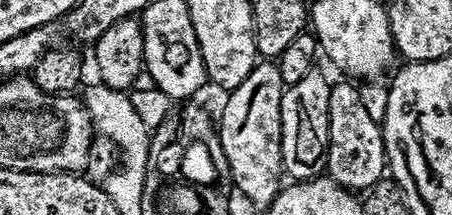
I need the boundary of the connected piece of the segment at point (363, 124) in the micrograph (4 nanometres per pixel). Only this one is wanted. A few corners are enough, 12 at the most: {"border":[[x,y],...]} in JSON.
{"border":[[361,91],[328,98],[325,171],[347,190],[371,188],[388,165],[382,125]]}

